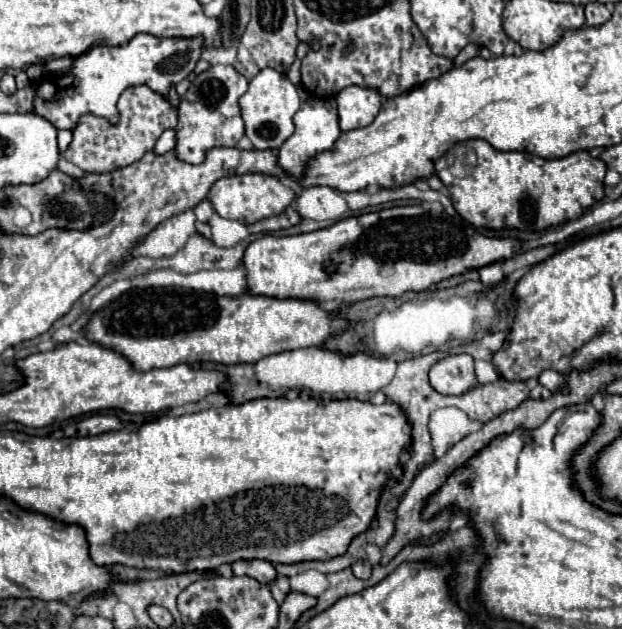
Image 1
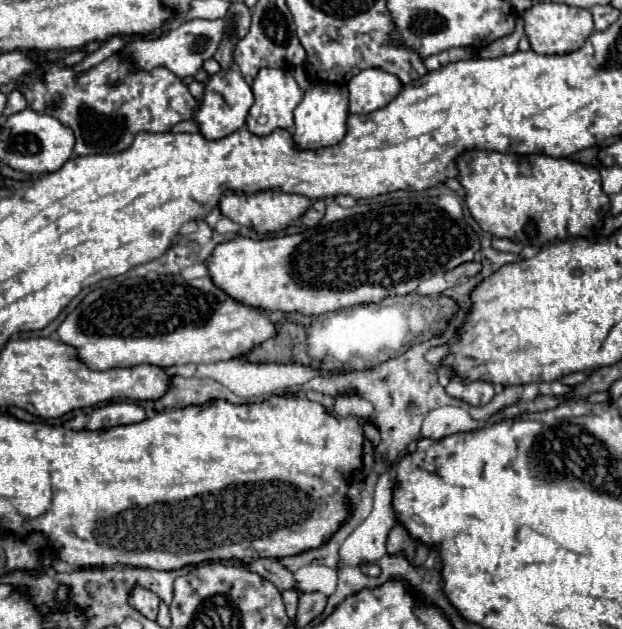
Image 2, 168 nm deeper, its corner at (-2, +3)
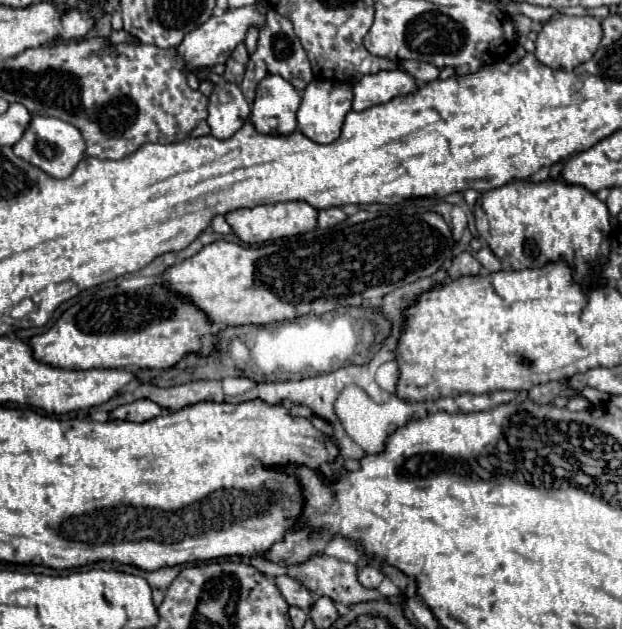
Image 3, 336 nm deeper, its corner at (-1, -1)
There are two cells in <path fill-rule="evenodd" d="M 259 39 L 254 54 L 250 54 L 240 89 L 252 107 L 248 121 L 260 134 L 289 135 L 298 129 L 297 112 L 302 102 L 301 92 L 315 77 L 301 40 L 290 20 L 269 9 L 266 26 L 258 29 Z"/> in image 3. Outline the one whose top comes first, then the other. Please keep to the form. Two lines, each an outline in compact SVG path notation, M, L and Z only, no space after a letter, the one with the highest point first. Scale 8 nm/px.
M269 9L266 17L266 26L258 29L259 39L257 49L254 54L250 54L248 64L246 66L245 75L240 84L240 89L248 100L248 104L253 105L256 95L256 89L261 80L266 76L278 75L297 91L305 91L305 88L311 83L315 77L312 72L312 66L306 56L305 49L301 45L301 40L295 34L294 28L290 20L286 20L284 16L280 16L275 9Z
M278 75L266 76L258 84L248 121L260 134L289 135L298 129L300 91Z

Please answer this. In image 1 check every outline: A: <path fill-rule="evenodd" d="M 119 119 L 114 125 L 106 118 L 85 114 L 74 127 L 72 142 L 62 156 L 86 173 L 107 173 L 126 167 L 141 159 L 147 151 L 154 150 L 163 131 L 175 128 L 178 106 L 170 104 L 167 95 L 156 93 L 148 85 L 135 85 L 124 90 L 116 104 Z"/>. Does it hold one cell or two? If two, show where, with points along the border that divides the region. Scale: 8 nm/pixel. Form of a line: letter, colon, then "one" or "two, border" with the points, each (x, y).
A: one

